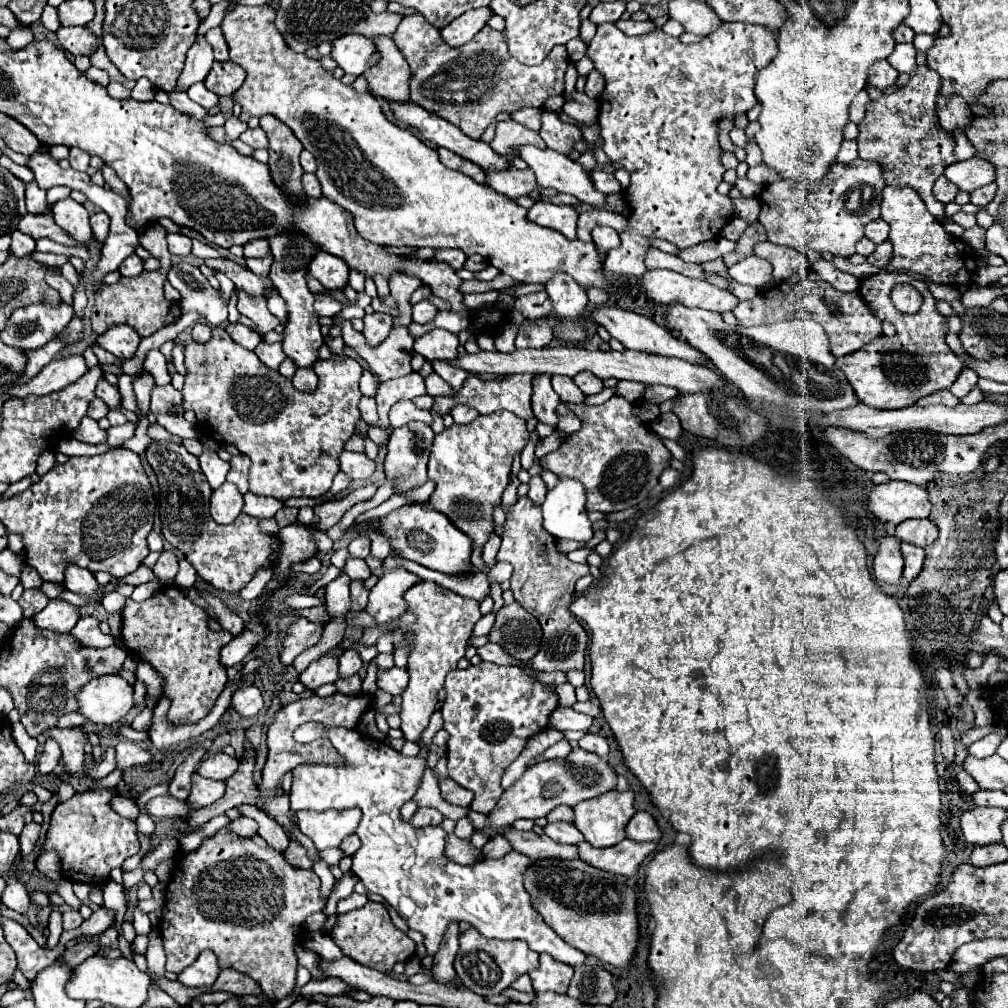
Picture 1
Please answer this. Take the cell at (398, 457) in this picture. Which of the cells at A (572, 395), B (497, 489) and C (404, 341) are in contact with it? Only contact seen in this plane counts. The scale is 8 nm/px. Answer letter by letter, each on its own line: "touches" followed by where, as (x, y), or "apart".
A: apart
B: touches (429, 457)
C: apart

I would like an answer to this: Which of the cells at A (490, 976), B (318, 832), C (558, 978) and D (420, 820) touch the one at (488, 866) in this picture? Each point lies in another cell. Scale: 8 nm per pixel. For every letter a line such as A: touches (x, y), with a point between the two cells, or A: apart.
A: touches (506, 939)
B: touches (337, 809)
C: touches (556, 959)
D: touches (422, 827)

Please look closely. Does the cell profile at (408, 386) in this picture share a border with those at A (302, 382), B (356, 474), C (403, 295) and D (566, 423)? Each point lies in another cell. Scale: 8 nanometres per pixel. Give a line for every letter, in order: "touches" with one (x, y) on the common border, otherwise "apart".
A: apart
B: apart
C: apart
D: apart

